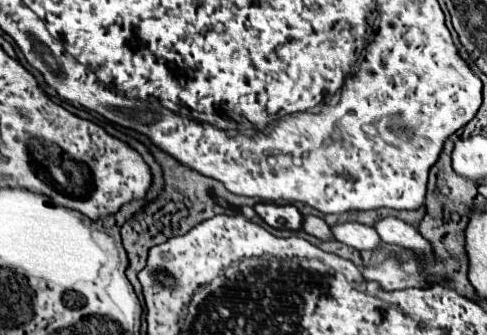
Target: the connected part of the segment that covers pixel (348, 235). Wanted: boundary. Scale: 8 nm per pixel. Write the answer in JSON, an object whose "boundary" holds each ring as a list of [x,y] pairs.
{"boundary":[[[345,222],[331,228],[335,240],[353,246],[357,250],[377,250],[381,246],[381,236],[371,226],[359,222]]]}

